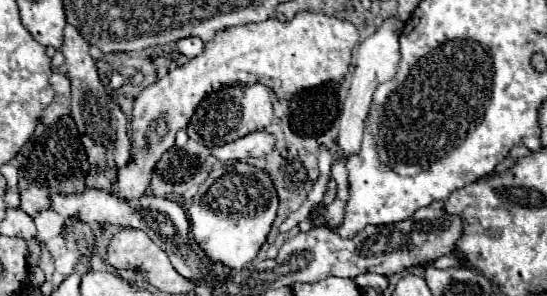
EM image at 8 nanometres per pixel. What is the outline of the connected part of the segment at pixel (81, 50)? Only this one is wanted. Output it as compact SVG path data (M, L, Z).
M66 25L64 29L64 43L60 51L66 57L66 67L68 67L68 79L72 81L72 119L76 121L76 127L80 131L82 145L88 155L90 163L90 173L84 177L86 187L94 189L110 189L114 187L114 177L118 167L126 167L134 157L132 157L132 141L128 137L128 119L120 105L112 99L112 95L106 93L104 85L100 83L96 63L88 53L90 45L88 41L80 35L80 31L72 25Z

